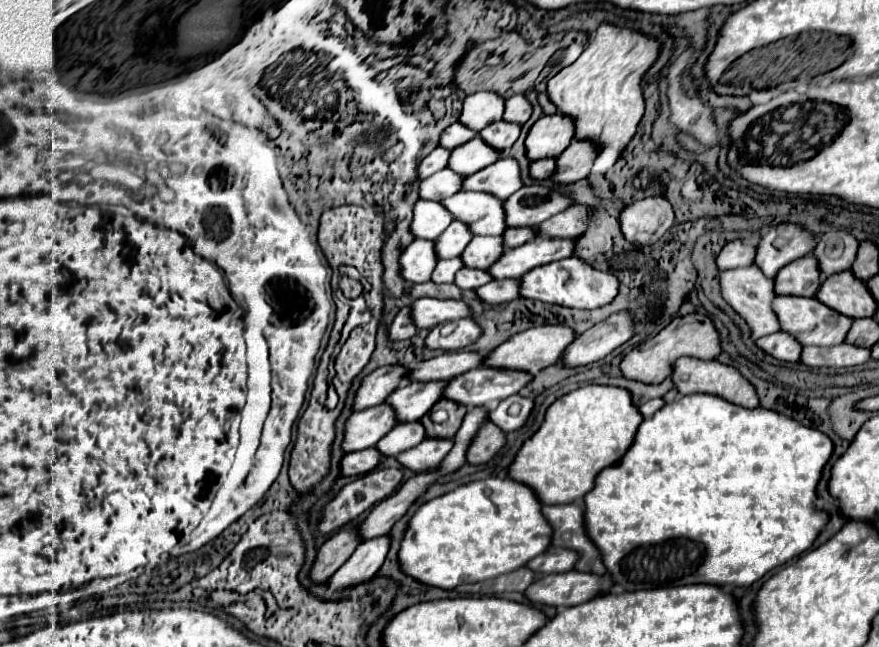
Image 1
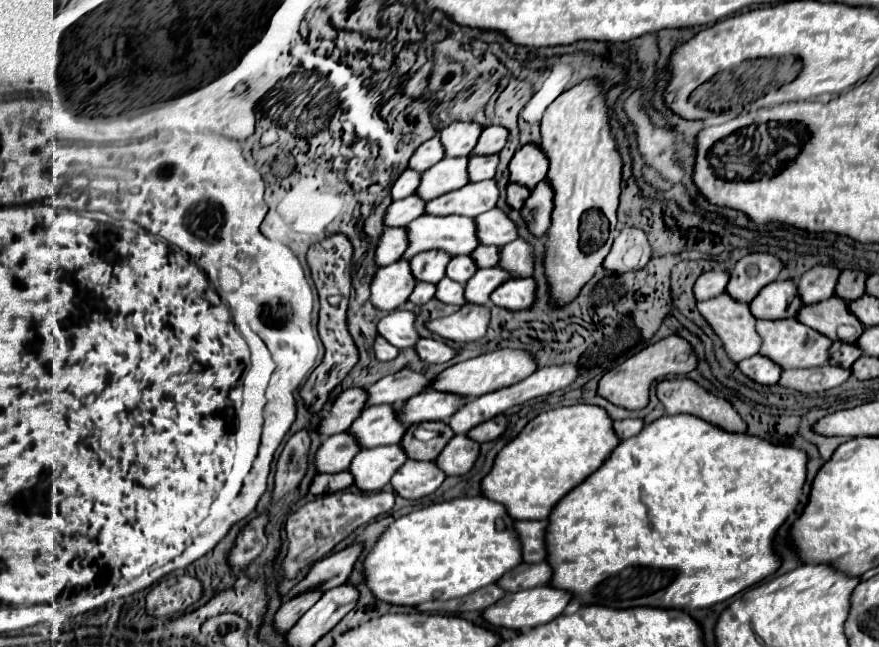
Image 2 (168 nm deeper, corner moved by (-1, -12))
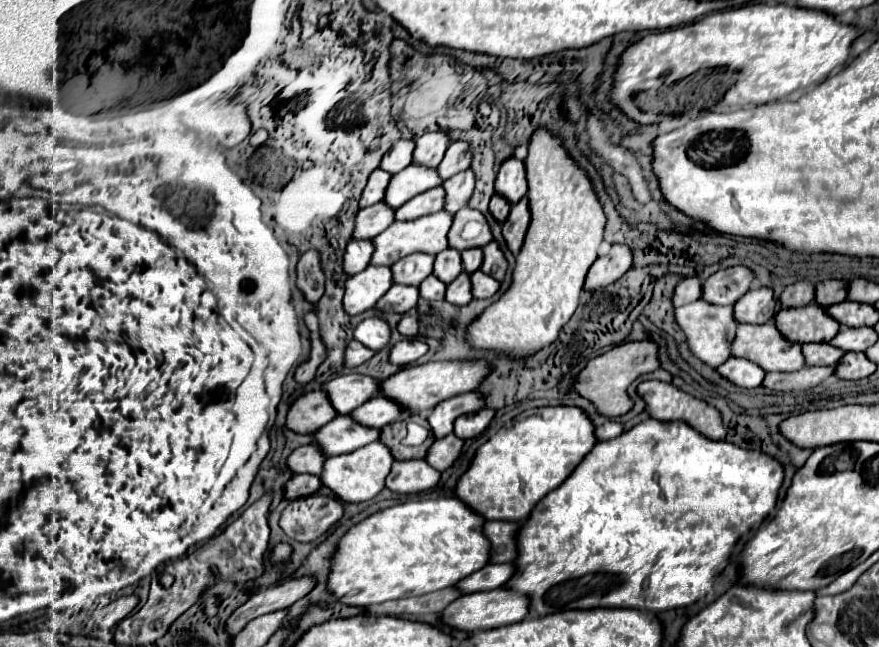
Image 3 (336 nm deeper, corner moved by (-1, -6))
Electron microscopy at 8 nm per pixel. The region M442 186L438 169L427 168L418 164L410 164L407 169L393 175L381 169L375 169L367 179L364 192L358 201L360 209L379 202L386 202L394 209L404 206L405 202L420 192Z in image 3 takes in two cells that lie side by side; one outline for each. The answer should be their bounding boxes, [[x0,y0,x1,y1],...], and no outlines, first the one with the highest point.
[[382,164,442,209],[358,169,391,209]]

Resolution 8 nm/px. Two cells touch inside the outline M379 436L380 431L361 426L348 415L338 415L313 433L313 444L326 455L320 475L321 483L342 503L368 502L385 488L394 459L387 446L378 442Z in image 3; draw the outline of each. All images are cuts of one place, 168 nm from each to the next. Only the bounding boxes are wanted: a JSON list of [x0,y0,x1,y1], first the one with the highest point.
[[313,415,380,458],[320,442,393,503]]

